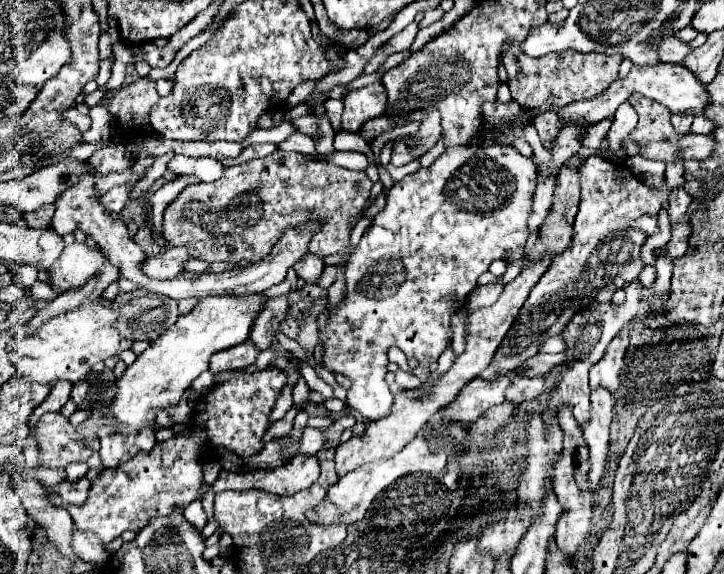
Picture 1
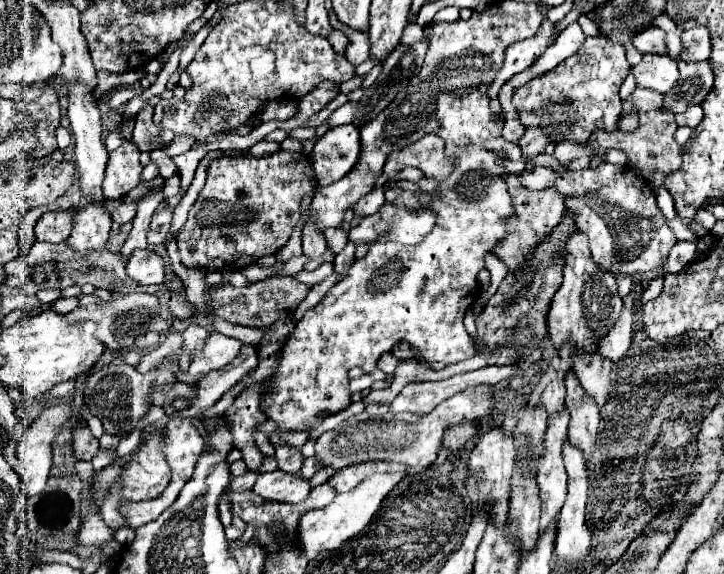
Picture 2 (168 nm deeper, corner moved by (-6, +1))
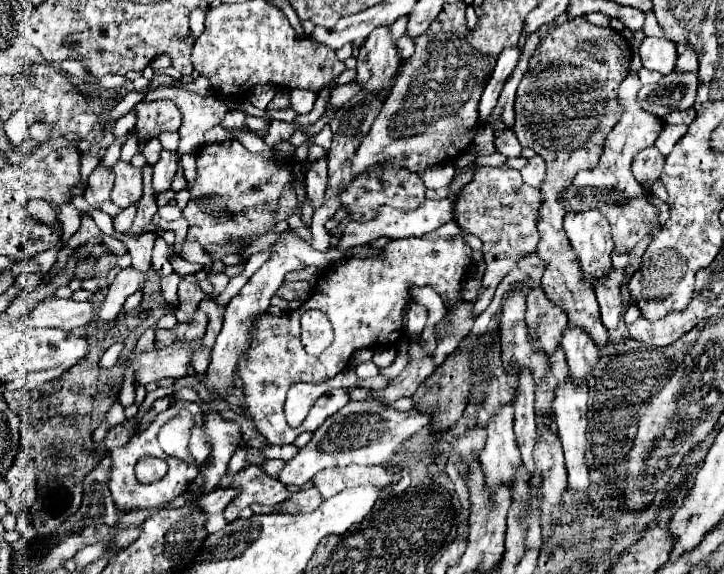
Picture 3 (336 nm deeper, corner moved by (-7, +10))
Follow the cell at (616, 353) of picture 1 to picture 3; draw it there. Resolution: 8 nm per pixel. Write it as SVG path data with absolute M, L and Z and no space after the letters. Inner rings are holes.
M613 269L611 275L607 277L607 285L601 285L595 289L597 301L601 307L601 319L603 327L607 331L615 331L623 313L623 299L621 299L621 283L625 281L625 271L623 269Z

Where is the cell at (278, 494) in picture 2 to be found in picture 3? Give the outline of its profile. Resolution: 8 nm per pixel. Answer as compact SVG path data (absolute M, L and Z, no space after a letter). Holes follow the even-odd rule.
M249 465L243 471L239 471L235 475L233 485L239 487L241 493L227 505L225 509L227 521L235 521L239 517L239 511L253 503L277 505L291 497L291 491L287 489L287 485L267 475L259 465Z

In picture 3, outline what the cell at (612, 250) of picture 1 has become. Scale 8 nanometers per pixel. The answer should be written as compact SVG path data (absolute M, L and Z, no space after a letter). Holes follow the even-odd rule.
M631 71L625 81L619 87L619 105L623 107L623 115L619 123L613 127L613 131L605 139L605 151L601 155L601 161L597 167L589 171L579 171L569 187L565 187L559 195L559 203L565 207L565 211L585 211L585 209L597 209L611 225L611 237L615 243L617 253L631 253L633 247L645 239L653 237L661 231L659 225L659 209L651 203L649 193L641 187L641 183L631 173L631 161L633 157L655 143L659 137L663 123L659 117L645 113L637 101L639 93L639 77L635 71Z

